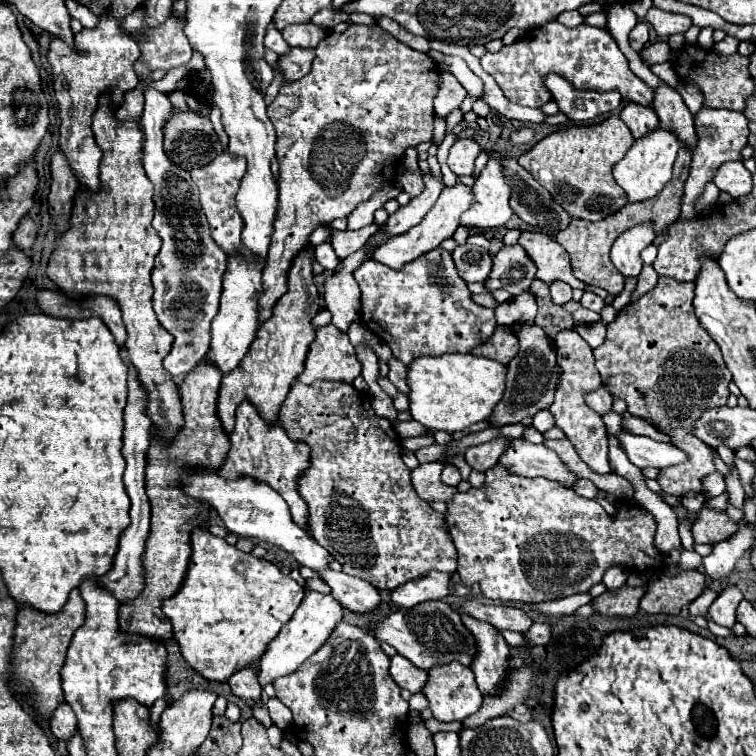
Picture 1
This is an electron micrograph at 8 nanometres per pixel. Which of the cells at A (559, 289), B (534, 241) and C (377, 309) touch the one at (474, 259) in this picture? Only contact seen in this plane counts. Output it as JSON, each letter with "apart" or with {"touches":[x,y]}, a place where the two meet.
{"A":"apart","B":"apart","C":{"touches":[457,269]}}

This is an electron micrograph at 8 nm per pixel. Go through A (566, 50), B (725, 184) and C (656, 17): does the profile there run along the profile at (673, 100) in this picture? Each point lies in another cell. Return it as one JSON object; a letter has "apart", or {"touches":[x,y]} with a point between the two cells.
{"A":{"touches":[652,97]},"B":"apart","C":"apart"}

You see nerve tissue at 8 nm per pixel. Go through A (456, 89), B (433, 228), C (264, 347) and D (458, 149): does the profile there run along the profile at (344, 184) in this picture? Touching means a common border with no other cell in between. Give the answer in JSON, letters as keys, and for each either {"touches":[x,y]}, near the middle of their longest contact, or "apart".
{"A":{"touches":[437,94]},"B":"apart","C":{"touches":[286,284]},"D":"apart"}

